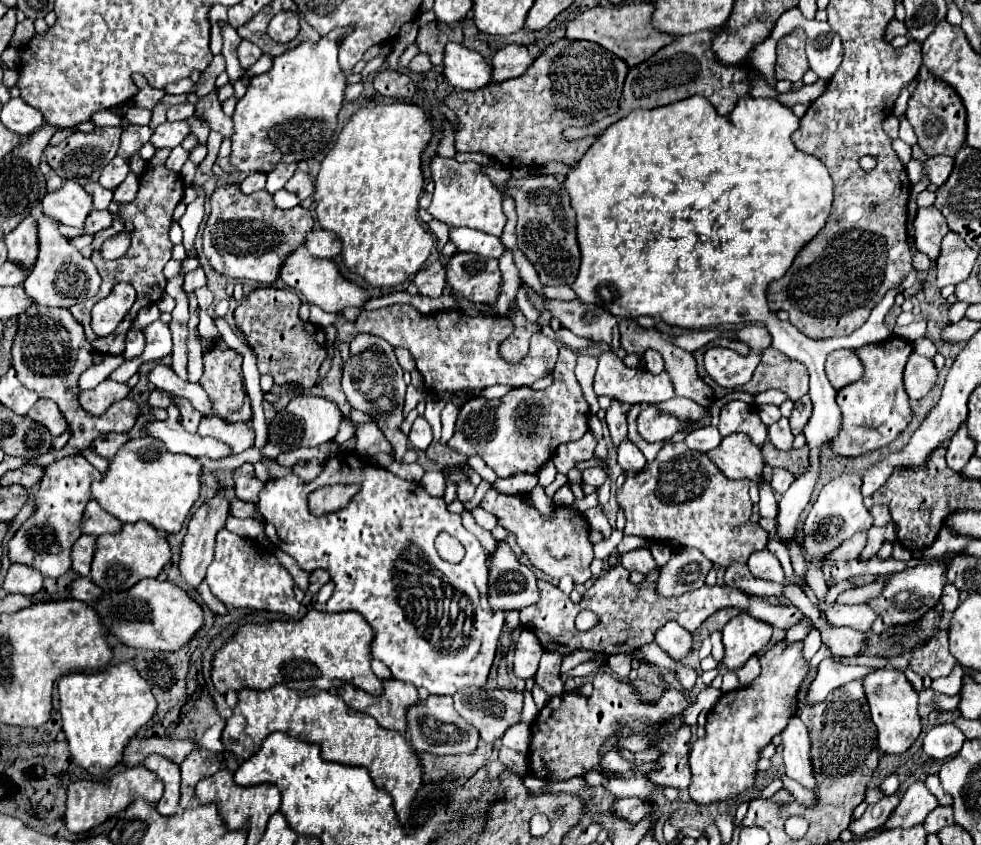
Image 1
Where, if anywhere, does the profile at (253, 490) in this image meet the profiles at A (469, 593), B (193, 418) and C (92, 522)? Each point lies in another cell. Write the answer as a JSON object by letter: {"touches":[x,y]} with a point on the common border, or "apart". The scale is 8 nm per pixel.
{"A":{"touches":[260,493]},"B":"apart","C":"apart"}

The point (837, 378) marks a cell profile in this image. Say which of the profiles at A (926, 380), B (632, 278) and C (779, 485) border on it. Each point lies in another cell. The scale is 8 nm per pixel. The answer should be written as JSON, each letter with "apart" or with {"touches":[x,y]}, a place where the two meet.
{"A":"apart","B":{"touches":[825,362]},"C":"apart"}

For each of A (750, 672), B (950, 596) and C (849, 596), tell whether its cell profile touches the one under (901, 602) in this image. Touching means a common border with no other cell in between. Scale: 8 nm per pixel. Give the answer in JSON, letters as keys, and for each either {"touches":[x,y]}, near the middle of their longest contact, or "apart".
{"A":"apart","B":{"touches":[941,592]},"C":{"touches":[880,591]}}

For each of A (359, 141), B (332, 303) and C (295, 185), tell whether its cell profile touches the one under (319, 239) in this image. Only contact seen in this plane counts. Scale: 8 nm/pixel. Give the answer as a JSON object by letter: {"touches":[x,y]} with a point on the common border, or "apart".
{"A":{"touches":[336,236]},"B":{"touches":[314,255]},"C":"apart"}

